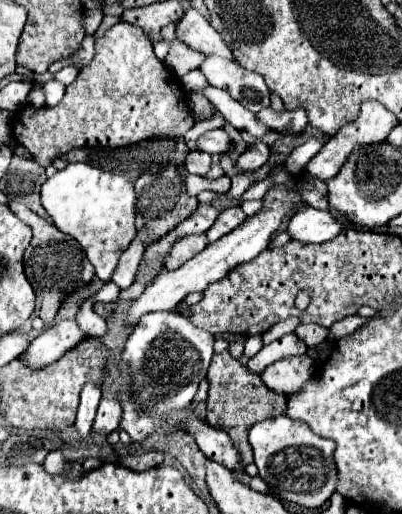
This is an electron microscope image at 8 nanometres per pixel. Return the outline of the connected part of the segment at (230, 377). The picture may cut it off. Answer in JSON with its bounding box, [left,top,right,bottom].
[207,351,287,467]

